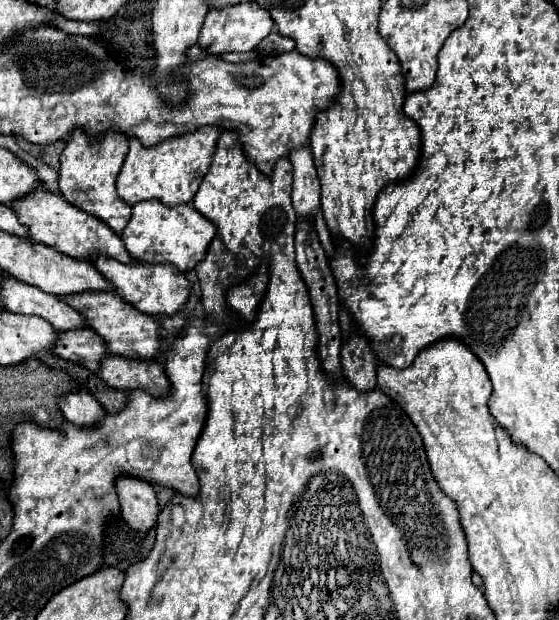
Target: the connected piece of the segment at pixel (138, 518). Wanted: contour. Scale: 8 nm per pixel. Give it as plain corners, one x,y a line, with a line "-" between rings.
121,476
117,480
117,494
123,520
133,532
149,532
157,524
159,504
151,484
145,484
137,478

